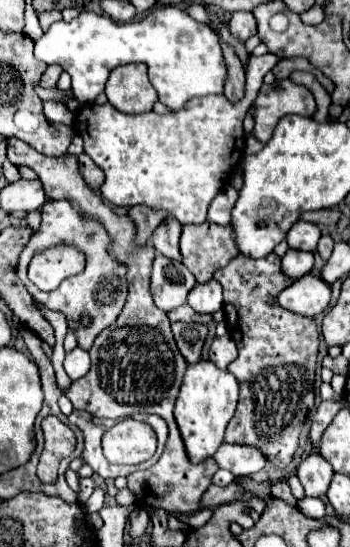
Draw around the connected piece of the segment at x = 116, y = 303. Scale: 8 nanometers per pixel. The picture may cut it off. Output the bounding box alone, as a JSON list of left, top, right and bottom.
[18,201,128,349]

